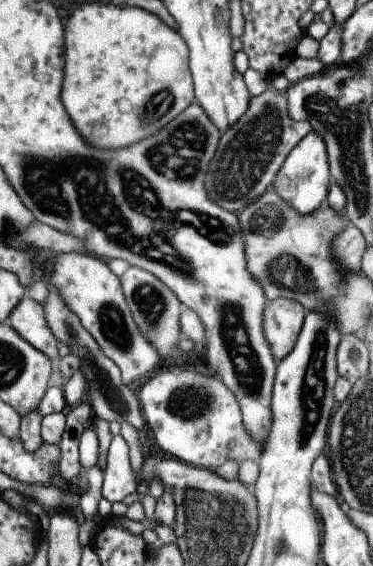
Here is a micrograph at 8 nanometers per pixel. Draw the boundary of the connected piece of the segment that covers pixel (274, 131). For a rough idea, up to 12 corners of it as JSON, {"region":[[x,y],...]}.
{"region":[[286,93],[250,97],[220,137],[208,199],[238,215],[274,185],[310,125]]}

